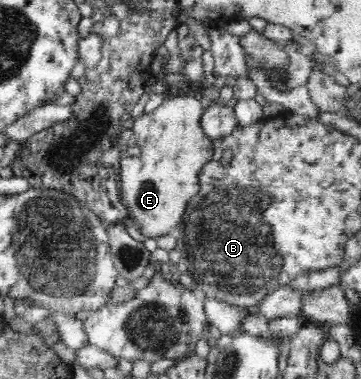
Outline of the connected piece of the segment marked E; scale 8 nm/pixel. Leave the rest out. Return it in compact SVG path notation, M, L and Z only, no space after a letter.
M193 95L167 97L161 105L152 112L143 113L133 122L135 146L139 146L141 156L120 158L119 173L121 176L121 201L128 208L127 220L137 224L145 238L164 237L178 230L181 217L184 215L189 200L197 194L199 181L197 174L206 162L213 156L211 138L199 124L199 118L204 114L204 104L201 98Z

